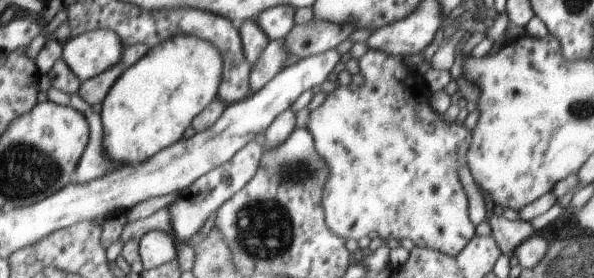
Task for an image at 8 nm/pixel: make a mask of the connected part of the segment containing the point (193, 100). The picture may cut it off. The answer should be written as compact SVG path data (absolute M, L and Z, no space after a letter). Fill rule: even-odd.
M180 35L149 48L138 61L122 70L102 100L99 121L103 126L104 155L114 163L134 166L182 138L186 127L214 99L216 87L219 87L220 77L223 76L223 58L208 41L194 35Z

